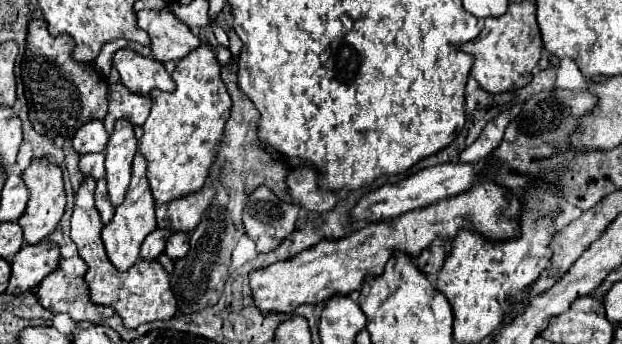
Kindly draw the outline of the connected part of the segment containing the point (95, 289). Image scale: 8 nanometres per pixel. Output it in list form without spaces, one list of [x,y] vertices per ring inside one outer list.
[[[85,176],[79,190],[75,192],[75,210],[71,216],[71,240],[77,244],[79,256],[89,266],[85,274],[85,282],[89,284],[91,300],[95,304],[111,306],[123,318],[125,328],[137,328],[139,324],[145,324],[145,322],[173,318],[177,312],[177,302],[169,284],[169,274],[159,264],[159,260],[139,258],[133,268],[129,268],[127,272],[119,272],[107,258],[107,252],[101,240],[103,222],[95,208],[93,192],[95,192],[95,180],[91,176]]]

